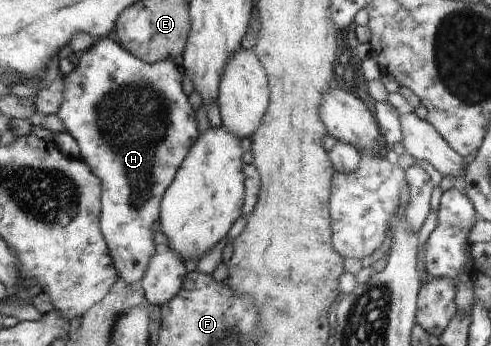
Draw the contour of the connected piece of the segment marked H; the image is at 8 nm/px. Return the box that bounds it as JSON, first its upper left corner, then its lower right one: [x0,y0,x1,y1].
[56,35,199,285]

